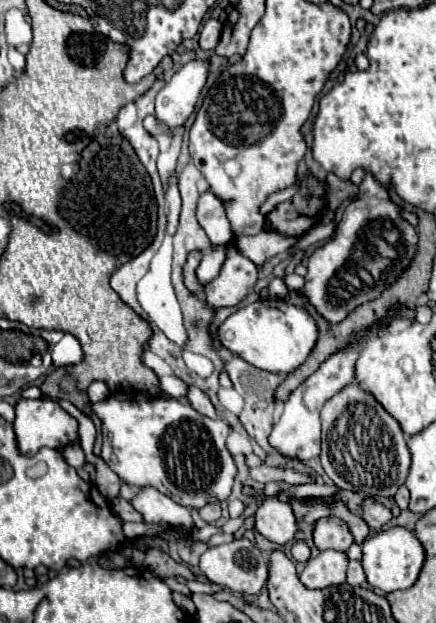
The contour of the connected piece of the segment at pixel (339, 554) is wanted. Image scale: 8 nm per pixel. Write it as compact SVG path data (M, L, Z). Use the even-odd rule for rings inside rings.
M326 549L316 557L310 557L304 571L300 573L300 581L308 589L324 589L332 585L342 585L346 581L348 555L344 551Z

